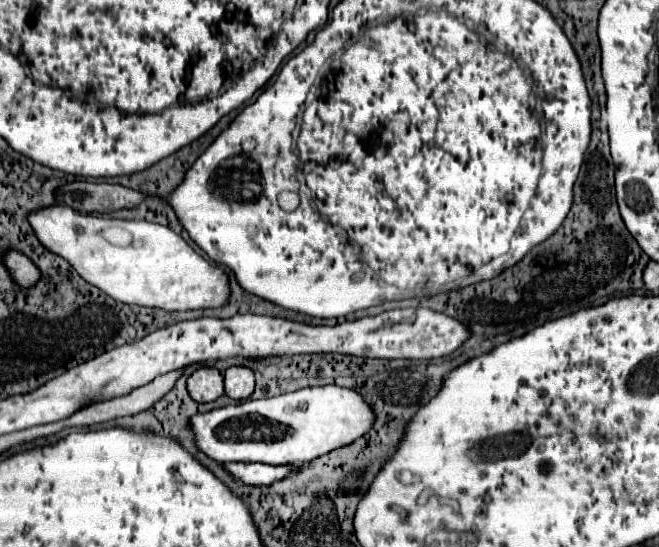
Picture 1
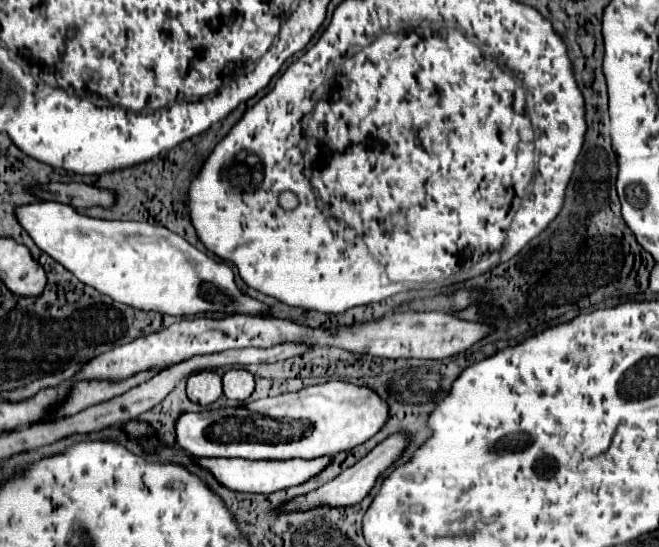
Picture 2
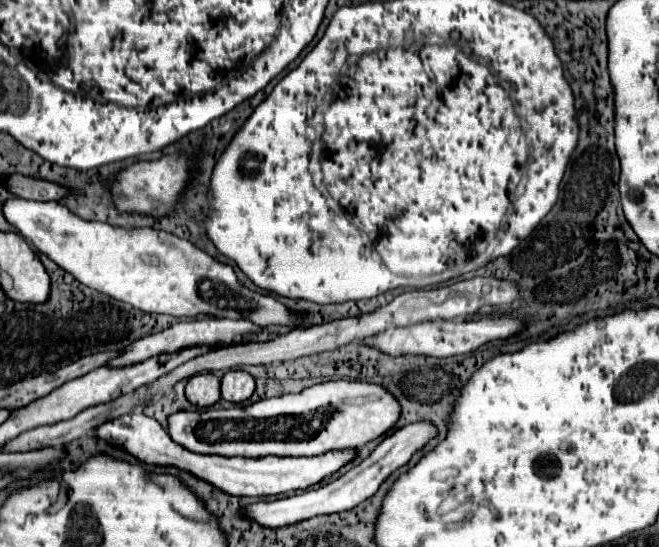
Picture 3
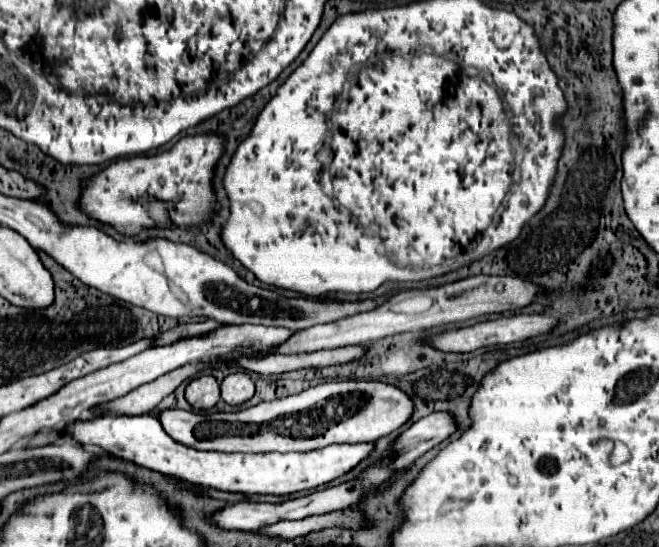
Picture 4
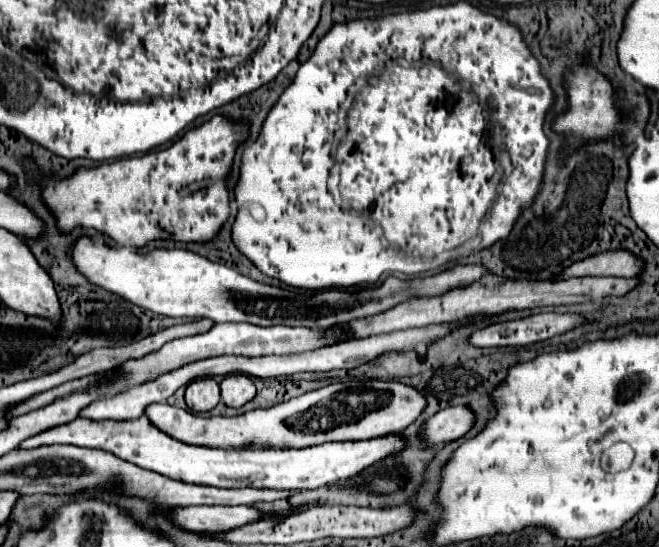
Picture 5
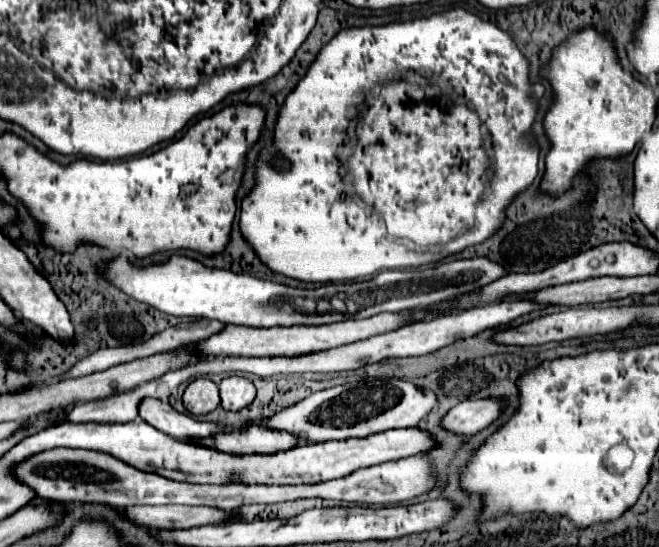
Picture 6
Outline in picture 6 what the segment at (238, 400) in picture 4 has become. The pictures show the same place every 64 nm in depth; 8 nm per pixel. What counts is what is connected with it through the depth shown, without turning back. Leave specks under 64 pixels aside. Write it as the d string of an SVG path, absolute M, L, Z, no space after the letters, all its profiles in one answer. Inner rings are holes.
M230 376L220 382L220 398L224 410L242 410L256 398L256 388L248 378Z

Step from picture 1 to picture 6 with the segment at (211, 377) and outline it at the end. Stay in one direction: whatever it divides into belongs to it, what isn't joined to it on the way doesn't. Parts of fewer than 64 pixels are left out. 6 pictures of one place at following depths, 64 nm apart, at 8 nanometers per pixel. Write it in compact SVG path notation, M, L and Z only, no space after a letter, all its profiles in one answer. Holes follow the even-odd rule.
M208 378L192 380L184 390L184 408L192 414L208 414L220 404L218 386Z

